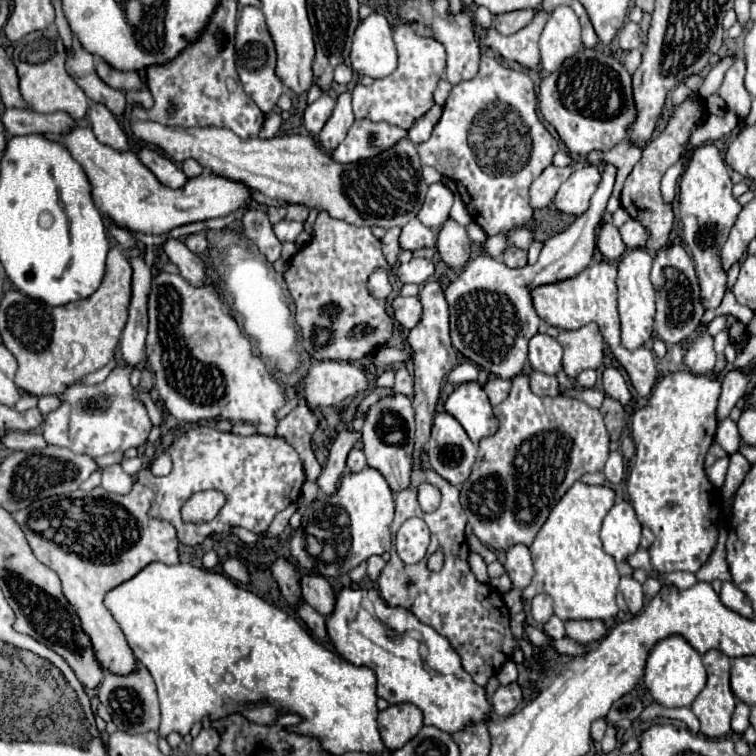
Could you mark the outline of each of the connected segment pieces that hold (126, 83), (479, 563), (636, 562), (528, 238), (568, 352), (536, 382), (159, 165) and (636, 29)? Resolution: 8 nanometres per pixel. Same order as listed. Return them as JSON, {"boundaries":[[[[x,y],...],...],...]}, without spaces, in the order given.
{"boundaries":[[[[102,58],[94,60],[94,68],[96,74],[112,88],[122,90],[122,92],[132,92],[132,90],[140,90],[144,86],[142,78],[136,72],[118,72],[114,68],[110,68]]],[[[470,552],[468,562],[470,562],[470,568],[472,568],[474,576],[476,576],[480,582],[490,582],[490,578],[488,578],[488,574],[486,574],[486,562],[484,562],[484,558],[482,558],[478,552]]],[[[640,548],[638,552],[634,552],[630,558],[628,558],[628,564],[632,568],[642,568],[648,576],[654,576],[654,570],[652,570],[652,564],[650,564],[650,554],[646,548]]],[[[518,228],[518,230],[510,232],[510,244],[518,246],[522,250],[528,250],[532,242],[534,242],[534,232],[528,228]]],[[[594,322],[578,330],[562,330],[556,338],[564,348],[562,368],[574,380],[586,368],[598,368],[604,358],[604,338]]],[[[532,372],[530,374],[530,386],[532,386],[534,394],[538,394],[538,396],[542,396],[542,394],[546,394],[546,396],[560,396],[560,384],[558,384],[556,376]]],[[[140,148],[138,152],[140,162],[154,172],[154,176],[168,188],[182,188],[186,184],[186,174],[166,156],[150,150],[150,148]]],[[[626,22],[622,26],[622,30],[618,32],[618,44],[624,52],[634,50],[634,48],[642,48],[642,28],[636,22]]]]}

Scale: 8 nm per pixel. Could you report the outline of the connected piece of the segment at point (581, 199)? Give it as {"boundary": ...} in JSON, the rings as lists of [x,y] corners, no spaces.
{"boundary":[[[584,166],[570,174],[570,178],[560,186],[554,204],[560,212],[580,216],[588,210],[588,202],[600,182],[600,172],[596,166]]]}

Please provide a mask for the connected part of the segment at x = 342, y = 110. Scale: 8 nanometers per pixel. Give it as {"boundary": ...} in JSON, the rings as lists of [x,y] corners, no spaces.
{"boundary":[[[342,92],[336,100],[336,108],[330,116],[330,120],[326,122],[326,126],[320,132],[320,144],[326,150],[334,150],[348,134],[350,126],[354,122],[354,114],[352,114],[352,94],[350,92]]]}

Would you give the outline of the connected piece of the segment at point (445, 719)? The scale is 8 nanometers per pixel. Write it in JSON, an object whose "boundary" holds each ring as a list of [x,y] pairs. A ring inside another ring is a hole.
{"boundary":[[[340,588],[336,592],[336,606],[332,614],[326,616],[326,630],[342,658],[376,672],[380,698],[388,700],[388,704],[416,704],[424,714],[426,726],[454,734],[490,720],[492,704],[486,690],[474,686],[472,676],[462,668],[462,660],[450,642],[422,624],[404,606],[386,604],[376,588]],[[420,646],[426,646],[426,656],[420,654]]]}

